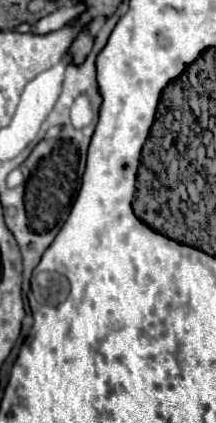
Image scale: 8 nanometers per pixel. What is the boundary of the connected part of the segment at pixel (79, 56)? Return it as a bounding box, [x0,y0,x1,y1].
[68,32,92,64]

